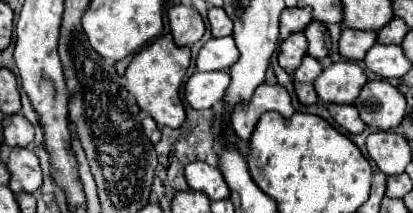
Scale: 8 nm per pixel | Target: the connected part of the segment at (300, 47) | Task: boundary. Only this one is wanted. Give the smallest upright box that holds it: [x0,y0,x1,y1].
[279,33,307,73]

